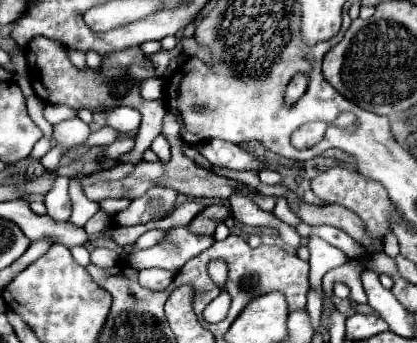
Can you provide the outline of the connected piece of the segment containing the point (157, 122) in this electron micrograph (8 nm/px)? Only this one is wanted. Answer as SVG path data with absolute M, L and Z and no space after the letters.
M37 37L33 43L29 43L27 51L27 65L29 65L29 79L33 85L35 95L53 105L67 105L71 109L89 107L93 111L109 109L117 105L129 105L137 109L142 115L139 126L140 133L137 135L135 146L132 151L121 155L119 163L141 163L143 151L149 149L151 141L163 131L163 119L166 114L166 103L163 99L148 101L139 95L139 83L147 77L153 77L153 63L139 51L139 47L131 47L119 53L113 53L111 57L103 57L101 71L79 71L67 57L67 51L59 43L51 43L51 39Z

